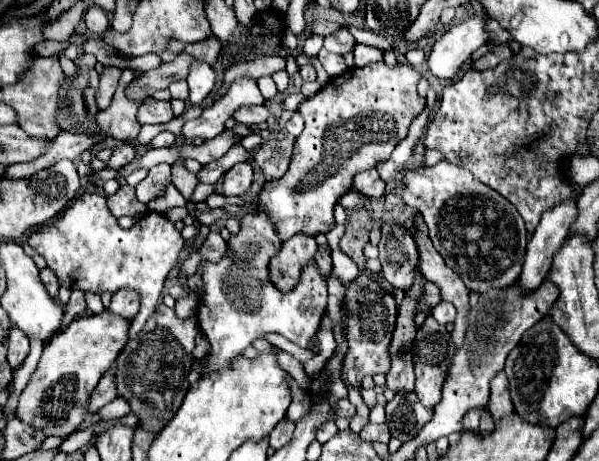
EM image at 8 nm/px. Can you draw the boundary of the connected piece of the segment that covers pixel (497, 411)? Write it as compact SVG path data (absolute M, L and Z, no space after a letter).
M503 371L491 381L491 397L489 397L487 409L495 417L495 421L501 421L503 417L513 415L513 403L511 403L511 397L509 397L509 385L507 385L507 377L505 377Z

